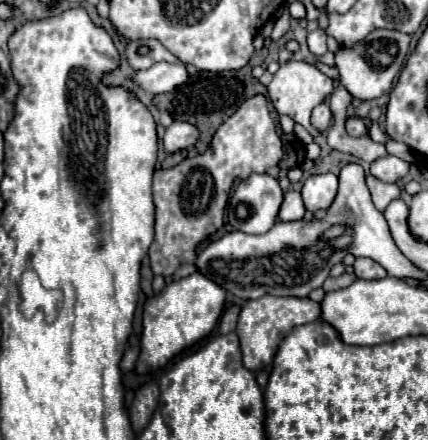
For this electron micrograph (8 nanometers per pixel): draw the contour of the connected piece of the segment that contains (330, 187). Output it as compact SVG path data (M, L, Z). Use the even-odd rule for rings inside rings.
M334 173L310 175L302 187L302 199L306 211L314 213L318 209L328 209L338 191L338 177Z

